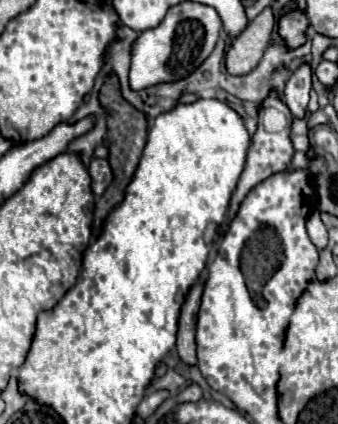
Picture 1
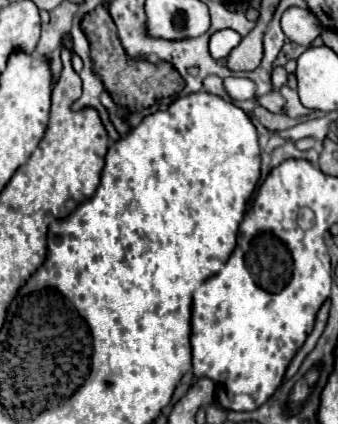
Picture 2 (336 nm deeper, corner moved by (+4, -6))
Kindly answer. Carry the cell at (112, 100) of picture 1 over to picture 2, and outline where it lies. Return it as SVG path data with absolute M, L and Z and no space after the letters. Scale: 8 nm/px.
M108 2L98 4L96 10L86 16L86 20L82 22L82 28L90 40L90 54L94 56L94 70L100 74L104 88L112 94L114 102L118 102L120 106L130 108L130 110L142 110L142 108L152 106L160 98L180 94L184 88L184 80L172 64L168 64L168 62L152 64L144 58L136 58L136 60L128 58L126 50L120 44L120 38L116 34L116 24L110 18L106 4Z

